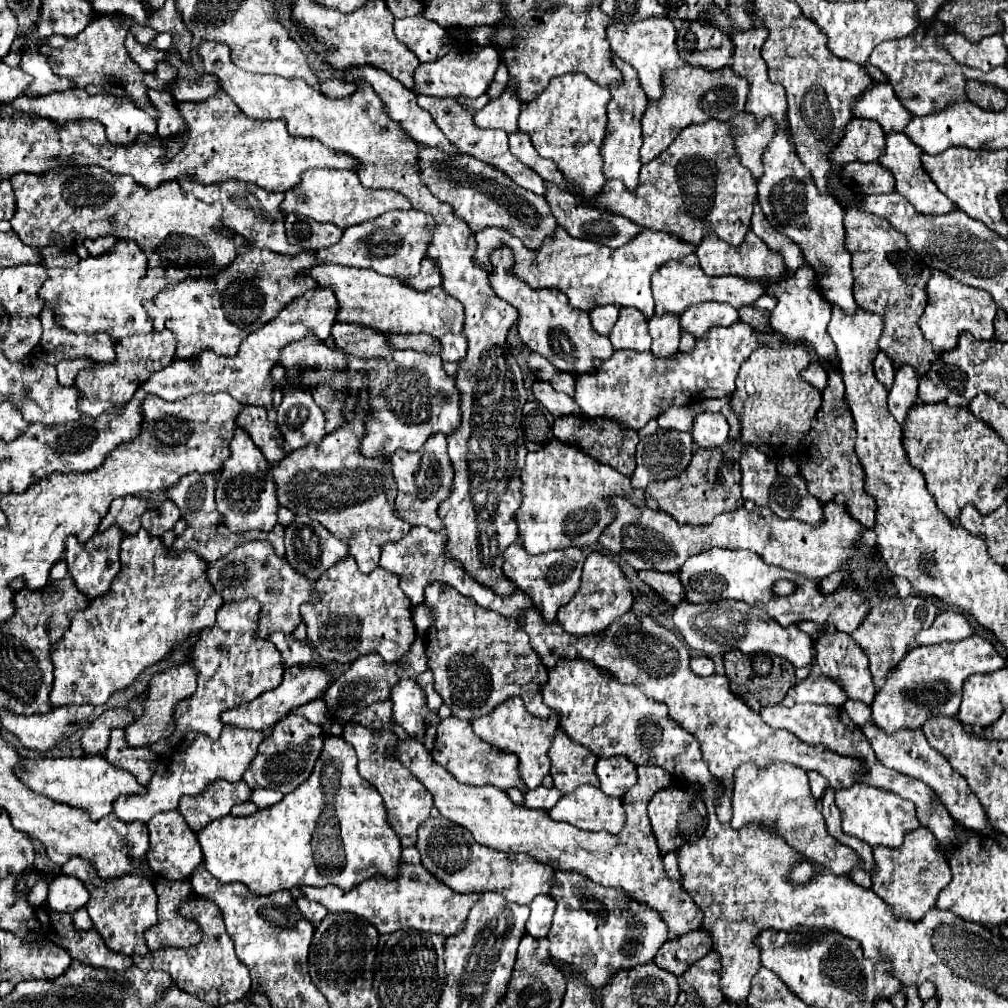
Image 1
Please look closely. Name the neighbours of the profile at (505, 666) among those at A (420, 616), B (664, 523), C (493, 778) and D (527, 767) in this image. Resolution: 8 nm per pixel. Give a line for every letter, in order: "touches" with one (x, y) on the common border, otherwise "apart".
A: touches (433, 621)
B: apart
C: touches (460, 718)
D: touches (523, 704)

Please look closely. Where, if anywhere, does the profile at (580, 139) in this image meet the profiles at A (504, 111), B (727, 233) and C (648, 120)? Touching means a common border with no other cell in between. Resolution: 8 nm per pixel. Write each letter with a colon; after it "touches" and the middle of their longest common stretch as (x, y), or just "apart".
A: touches (518, 117)
B: touches (600, 190)
C: apart

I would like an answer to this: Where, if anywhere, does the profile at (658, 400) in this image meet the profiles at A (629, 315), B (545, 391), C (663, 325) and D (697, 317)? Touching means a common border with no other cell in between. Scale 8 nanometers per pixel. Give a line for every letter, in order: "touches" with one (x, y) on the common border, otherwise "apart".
A: touches (632, 349)
B: touches (577, 405)
C: touches (662, 356)
D: touches (717, 325)

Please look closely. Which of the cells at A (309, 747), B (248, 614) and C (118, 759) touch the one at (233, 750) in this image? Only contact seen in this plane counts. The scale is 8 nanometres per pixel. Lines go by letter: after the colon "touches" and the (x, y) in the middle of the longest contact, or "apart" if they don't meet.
A: touches (253, 758)
B: touches (193, 741)
C: touches (154, 772)

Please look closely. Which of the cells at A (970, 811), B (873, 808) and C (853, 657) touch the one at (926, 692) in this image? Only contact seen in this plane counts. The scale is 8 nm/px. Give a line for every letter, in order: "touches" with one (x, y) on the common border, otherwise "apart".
A: touches (895, 731)
B: apart
C: touches (873, 697)

